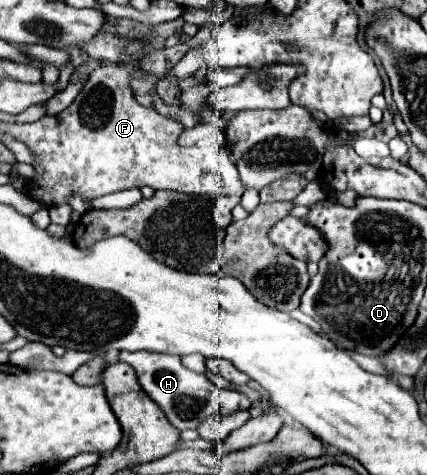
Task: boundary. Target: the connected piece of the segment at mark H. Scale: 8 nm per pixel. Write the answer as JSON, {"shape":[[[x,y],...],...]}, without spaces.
{"shape":[[[120,352],[120,362],[126,362],[136,370],[138,382],[144,388],[144,392],[164,410],[170,424],[178,430],[198,428],[204,420],[218,412],[242,412],[252,406],[246,394],[228,388],[218,388],[204,374],[196,374],[184,368],[178,356],[156,352]]]}

